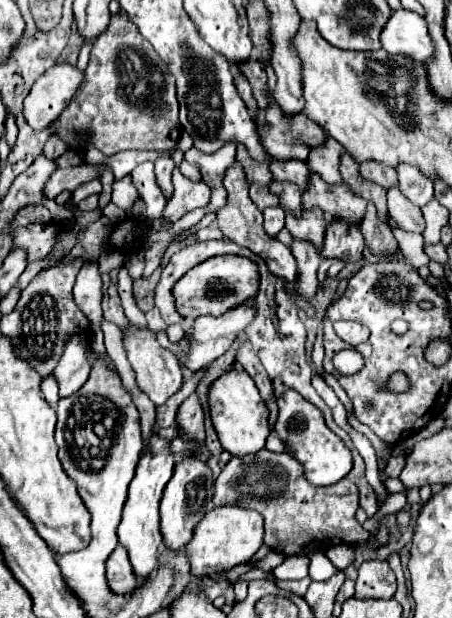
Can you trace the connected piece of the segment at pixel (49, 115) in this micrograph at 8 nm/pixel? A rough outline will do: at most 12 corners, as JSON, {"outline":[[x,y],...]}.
{"outline":[[61,63],[43,73],[25,99],[33,129],[51,125],[83,83]]}

